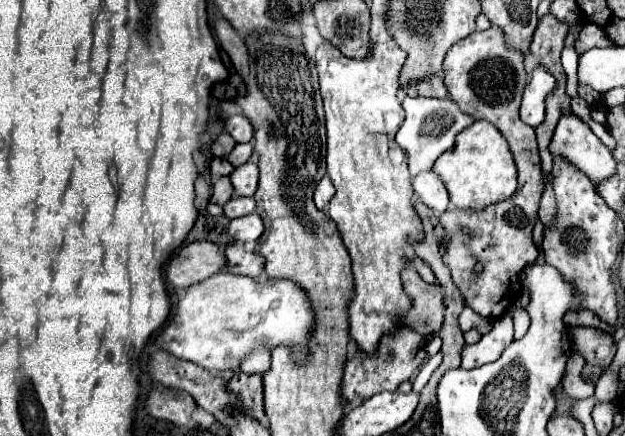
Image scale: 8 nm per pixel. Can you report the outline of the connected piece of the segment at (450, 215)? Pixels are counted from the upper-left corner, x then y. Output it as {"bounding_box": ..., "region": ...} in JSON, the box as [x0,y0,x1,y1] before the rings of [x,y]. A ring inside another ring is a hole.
{"bounding_box":[439,28,543,318],"region":[[[489,28],[485,32],[473,32],[471,36],[453,44],[443,62],[443,82],[451,98],[461,106],[463,112],[477,116],[477,120],[489,120],[507,138],[519,170],[519,188],[509,200],[487,206],[485,210],[445,210],[439,220],[447,230],[447,252],[443,262],[451,268],[455,286],[459,288],[465,306],[475,310],[481,318],[493,318],[497,306],[503,302],[503,312],[511,306],[507,304],[511,294],[513,274],[521,274],[525,266],[537,260],[539,252],[533,246],[533,226],[537,220],[539,200],[543,194],[543,172],[539,162],[539,150],[535,140],[535,130],[525,126],[517,116],[521,104],[521,92],[527,84],[527,72],[523,68],[521,52],[511,52],[505,48],[505,38],[501,38],[499,28]],[[461,226],[471,228],[469,234],[459,232]],[[481,262],[483,272],[475,274],[473,264]]]}

